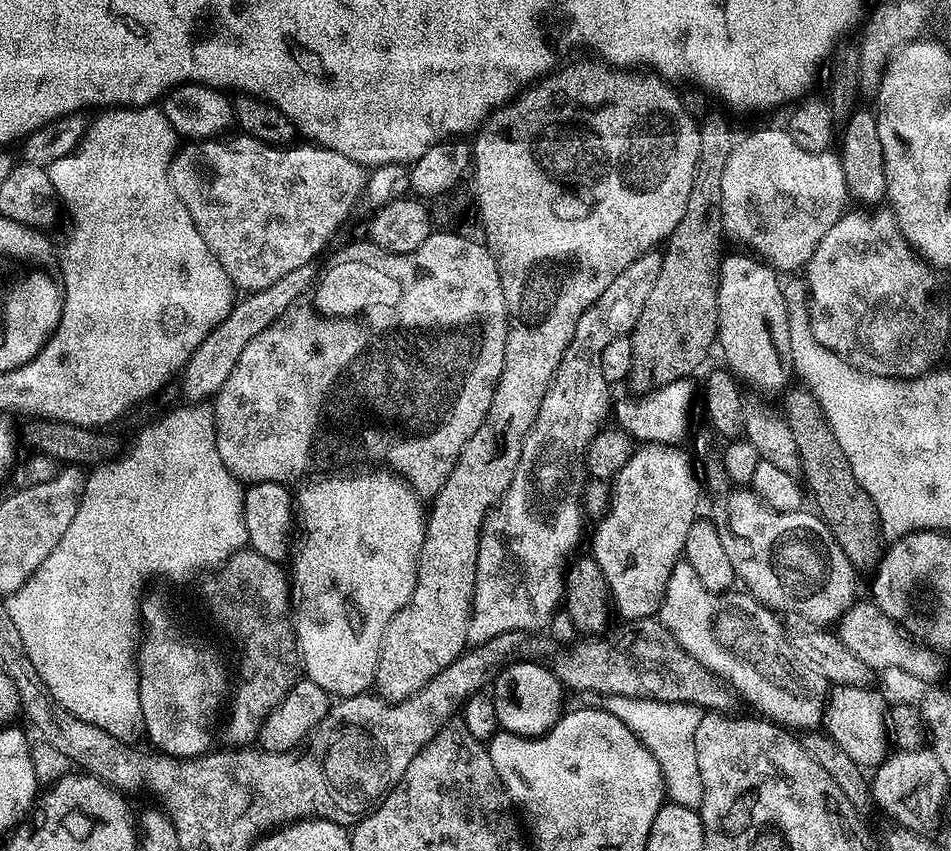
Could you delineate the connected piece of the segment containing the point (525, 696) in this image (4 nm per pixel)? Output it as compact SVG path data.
M523 662L501 668L490 688L500 728L519 736L543 736L555 726L562 715L560 692L562 693L561 682L554 678L554 674L550 674L550 670Z

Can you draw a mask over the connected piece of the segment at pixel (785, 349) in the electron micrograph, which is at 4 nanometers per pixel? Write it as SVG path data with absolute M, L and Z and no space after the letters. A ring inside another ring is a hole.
M736 252L720 261L718 348L724 351L723 363L734 376L744 378L764 392L779 393L789 387L788 379L794 376L782 280L771 264L755 255L746 255Z

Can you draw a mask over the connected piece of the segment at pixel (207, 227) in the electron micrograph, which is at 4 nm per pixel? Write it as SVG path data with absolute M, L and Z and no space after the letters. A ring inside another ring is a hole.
M247 134L235 135L229 140L209 138L185 143L185 148L183 145L168 161L168 177L170 186L174 186L174 194L178 194L182 206L186 206L186 210L190 210L190 218L194 218L194 226L198 230L198 234L202 234L208 249L212 251L212 257L222 266L222 270L226 270L226 274L237 289L245 288L243 291L251 294L260 292L266 286L274 286L274 282L278 282L278 278L286 278L286 274L290 274L290 270L298 270L315 261L315 256L331 242L332 235L343 226L344 219L351 214L352 207L359 202L360 196L362 200L368 186L369 173L366 171L365 165L346 158L346 154L338 154L329 148L321 148L315 142L300 142L304 144L296 142L291 146L277 146L267 144Z

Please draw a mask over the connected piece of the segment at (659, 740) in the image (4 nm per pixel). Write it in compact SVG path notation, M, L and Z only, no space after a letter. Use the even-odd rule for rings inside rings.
M602 696L599 697L598 707L614 714L614 718L621 720L631 732L639 738L654 754L658 766L664 775L664 790L667 799L678 806L699 809L702 802L702 774L698 770L698 754L694 754L694 730L698 730L702 712L692 704L670 704L657 700L631 700L625 696Z

